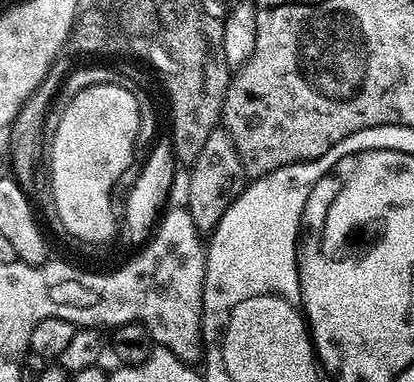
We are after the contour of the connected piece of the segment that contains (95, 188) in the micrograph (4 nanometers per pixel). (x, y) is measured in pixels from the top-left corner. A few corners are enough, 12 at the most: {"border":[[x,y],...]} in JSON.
{"border":[[93,85],[47,152],[57,220],[119,232],[113,183],[135,160],[137,93]]}

